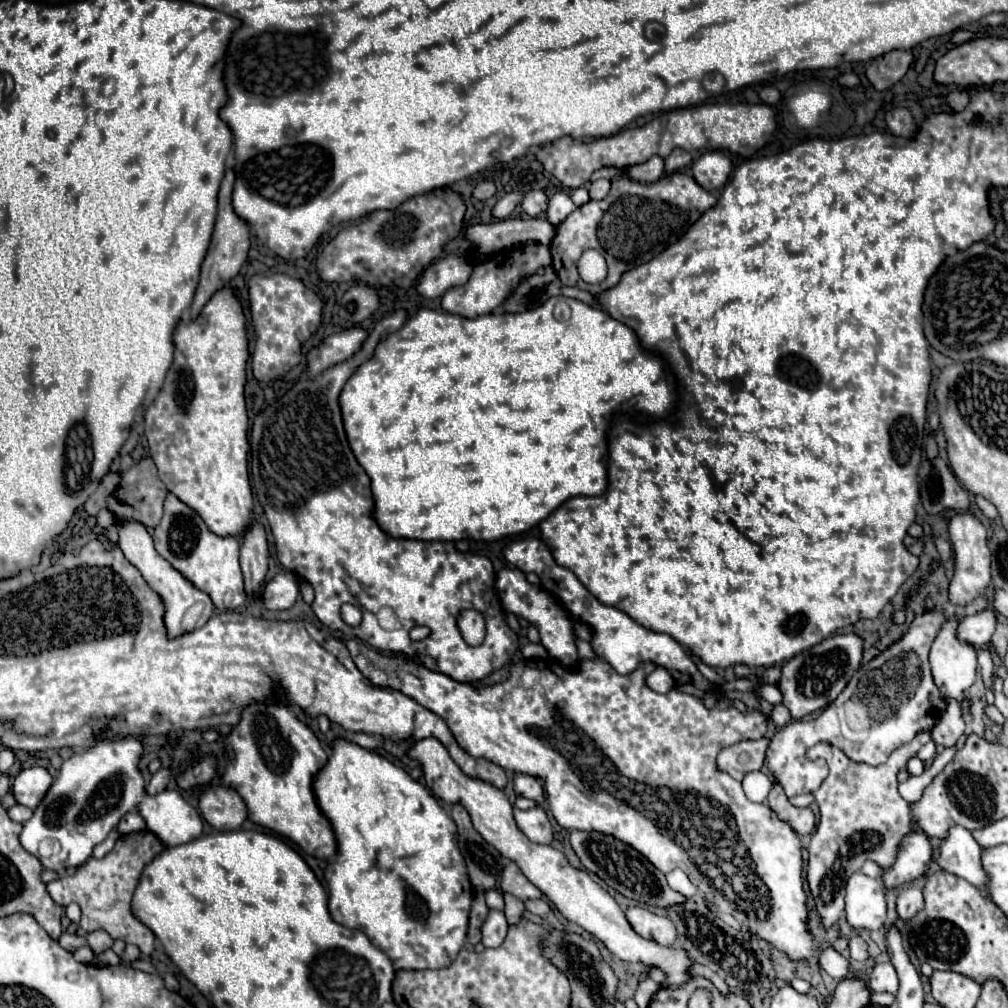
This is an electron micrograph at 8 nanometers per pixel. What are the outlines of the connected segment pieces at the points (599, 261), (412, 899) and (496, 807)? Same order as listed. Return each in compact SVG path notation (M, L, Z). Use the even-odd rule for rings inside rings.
M595 249L584 251L577 267L582 281L586 283L602 283L606 279L606 261Z
M344 739L334 741L328 763L314 779L314 793L338 839L338 857L326 867L324 873L332 919L344 927L364 931L372 945L390 957L396 971L450 967L466 943L472 905L472 885L458 847L456 823L438 805L434 795L424 785L414 781L404 769ZM388 847L414 851L406 853L394 867L382 869L376 855L380 849Z
M434 737L414 741L408 749L408 757L422 765L424 781L426 781L428 789L444 803L450 803L450 805L460 803L470 813L470 819L472 819L476 831L486 839L486 843L496 847L502 857L512 859L522 869L522 873L556 905L556 909L568 921L584 927L588 933L592 933L596 939L600 939L610 949L610 953L614 953L622 961L640 961L644 965L660 967L662 971L668 973L668 979L664 985L678 987L688 981L686 969L690 965L690 959L686 957L686 953L678 951L678 949L660 947L660 945L636 935L634 929L630 927L630 923L626 921L624 911L618 907L618 903L598 883L594 883L586 871L574 869L562 851L558 851L550 845L530 843L526 839L526 835L522 835L522 831L514 823L512 805L502 789L498 789L482 779L474 779L474 777L468 777L466 773L462 773L462 769L448 755L446 747Z

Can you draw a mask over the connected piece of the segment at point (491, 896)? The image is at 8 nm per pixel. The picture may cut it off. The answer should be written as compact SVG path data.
M490 889L488 893L486 893L486 905L490 907L490 909L504 909L504 897L502 897L502 893L500 891L496 891L496 889Z

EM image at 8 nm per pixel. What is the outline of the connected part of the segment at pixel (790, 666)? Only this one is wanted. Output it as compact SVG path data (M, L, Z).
M842 633L824 639L822 643L802 651L800 655L784 663L778 689L782 693L782 703L790 711L792 719L802 719L832 703L862 665L862 655L864 655L862 637L858 637L856 633Z

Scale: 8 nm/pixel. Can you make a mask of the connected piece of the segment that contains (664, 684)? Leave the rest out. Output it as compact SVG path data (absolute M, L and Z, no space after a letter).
M656 667L648 677L646 677L646 685L658 693L666 693L670 691L676 683L674 683L674 677L668 669L664 667Z

